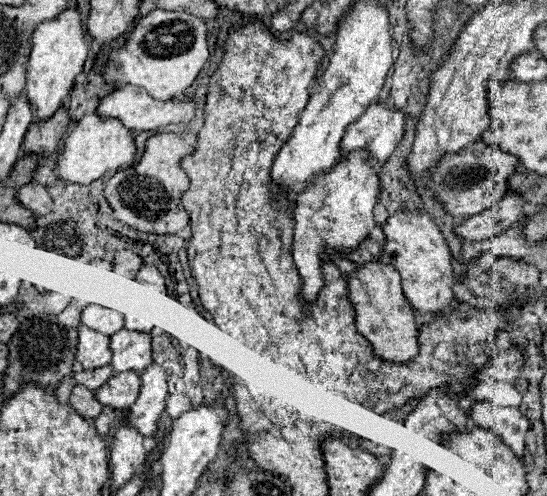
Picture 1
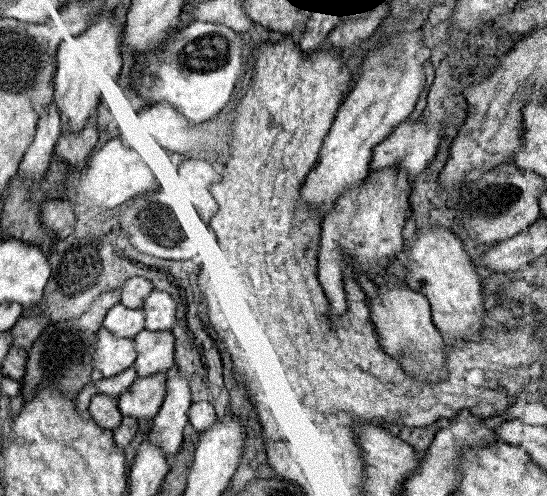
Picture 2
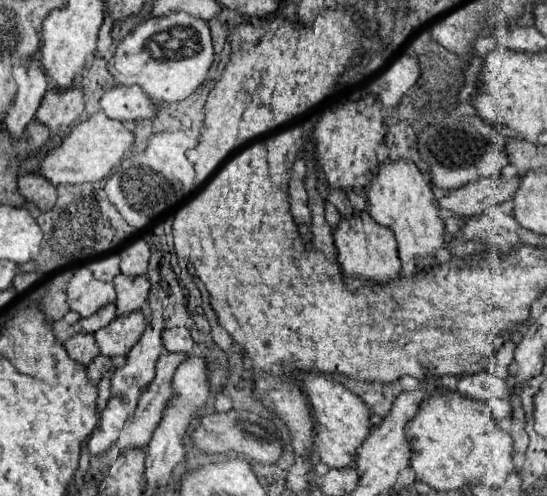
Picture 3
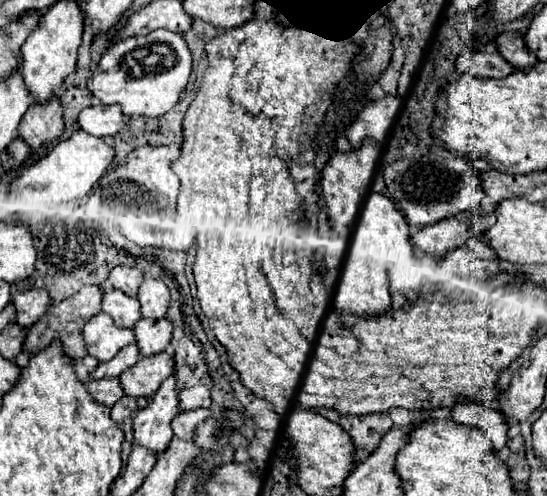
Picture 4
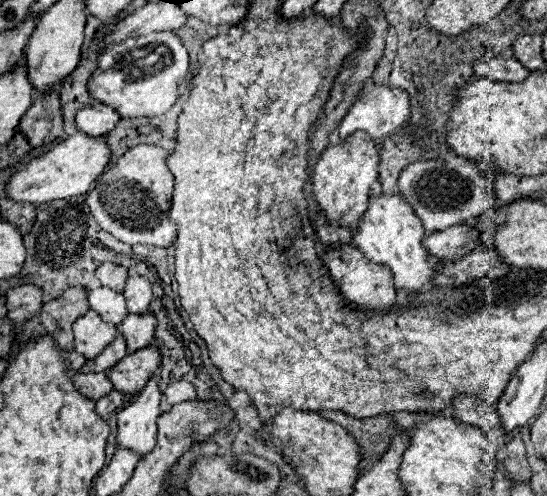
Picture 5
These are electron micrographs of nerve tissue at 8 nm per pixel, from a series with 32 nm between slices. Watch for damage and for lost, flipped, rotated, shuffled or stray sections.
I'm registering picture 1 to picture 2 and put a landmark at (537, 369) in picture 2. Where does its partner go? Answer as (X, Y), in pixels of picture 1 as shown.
(504, 341)

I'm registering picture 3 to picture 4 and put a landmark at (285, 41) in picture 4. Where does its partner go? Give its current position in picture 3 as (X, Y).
(305, 34)

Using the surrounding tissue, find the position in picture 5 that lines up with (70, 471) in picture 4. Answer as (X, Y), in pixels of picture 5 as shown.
(54, 466)

